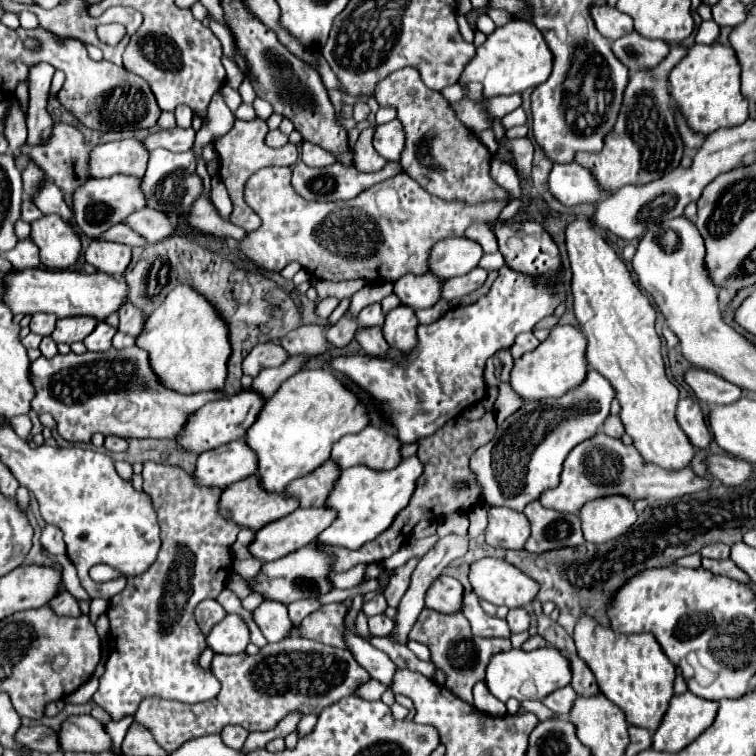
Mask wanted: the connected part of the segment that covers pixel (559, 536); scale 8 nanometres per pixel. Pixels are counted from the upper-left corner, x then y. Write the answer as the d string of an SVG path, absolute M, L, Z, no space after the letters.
M540 501L528 505L524 509L524 515L528 517L532 527L532 535L524 545L528 553L544 553L552 549L578 547L586 543L582 537L578 515L542 509Z

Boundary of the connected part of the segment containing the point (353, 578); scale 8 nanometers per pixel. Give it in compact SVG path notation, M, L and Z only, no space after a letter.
M360 565L358 569L350 569L350 573L328 573L328 581L332 587L356 587L364 577L366 565Z

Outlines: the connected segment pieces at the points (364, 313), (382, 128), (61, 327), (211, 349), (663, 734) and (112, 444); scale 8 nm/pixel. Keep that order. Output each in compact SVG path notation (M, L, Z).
M372 303L370 307L362 309L360 315L358 315L360 327L362 327L362 325L382 325L382 321L384 321L384 313L382 313L380 303Z
M398 119L378 125L374 135L374 147L386 161L400 161L400 153L404 149L404 129Z
M64 317L58 319L56 329L52 331L52 339L56 343L76 343L76 341L84 341L84 337L94 331L98 321L94 321L94 317Z
M176 285L168 293L164 303L148 317L146 329L136 339L136 345L148 351L154 373L158 373L158 377L162 377L166 385L172 385L172 389L180 389L180 393L198 393L206 389L224 387L224 381L228 375L228 359L232 355L230 329L226 321L222 319L222 315L214 309L214 305L190 285Z
M686 691L670 699L670 707L662 719L662 725L652 735L652 747L656 751L678 753L690 745L700 733L704 733L716 719L718 703L700 699Z
M108 435L106 441L104 441L104 447L112 453L122 453L128 449L128 441L122 439L122 437L114 437L114 435Z

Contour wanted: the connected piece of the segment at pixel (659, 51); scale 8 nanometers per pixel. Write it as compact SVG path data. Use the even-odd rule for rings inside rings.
M628 33L612 43L612 51L630 71L646 71L658 65L668 55L670 47L662 45L662 41L646 41L638 37L638 33Z

